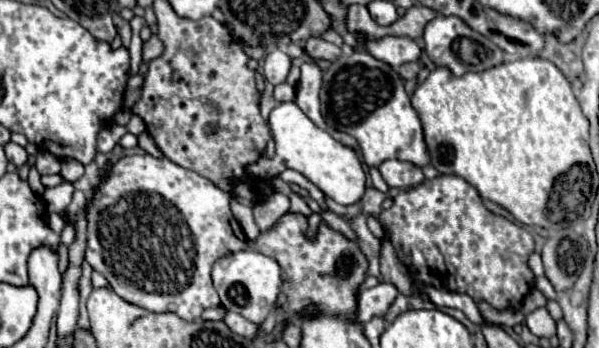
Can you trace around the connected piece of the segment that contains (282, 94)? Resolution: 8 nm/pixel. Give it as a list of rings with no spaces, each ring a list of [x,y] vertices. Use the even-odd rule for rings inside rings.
[[[281,83],[275,87],[275,101],[277,103],[287,103],[287,101],[295,101],[295,89],[287,83]]]

